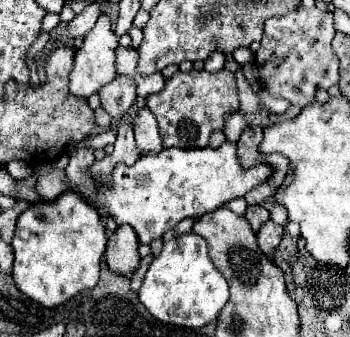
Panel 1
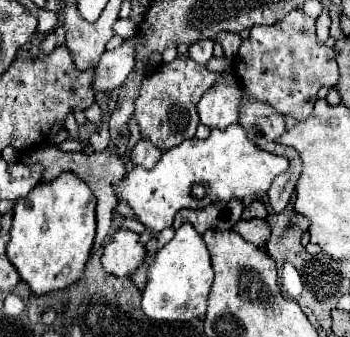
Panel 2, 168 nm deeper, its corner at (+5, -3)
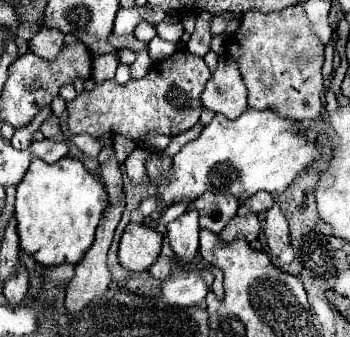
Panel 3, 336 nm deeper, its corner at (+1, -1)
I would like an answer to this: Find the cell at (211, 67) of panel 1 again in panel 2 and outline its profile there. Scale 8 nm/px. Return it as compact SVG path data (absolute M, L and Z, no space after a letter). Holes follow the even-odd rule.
M199 41L189 47L189 57L201 65L207 65L213 59L213 41Z

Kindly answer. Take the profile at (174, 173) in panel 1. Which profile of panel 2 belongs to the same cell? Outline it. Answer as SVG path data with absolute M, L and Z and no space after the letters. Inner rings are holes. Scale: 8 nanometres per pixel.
M231 125L227 129L213 129L207 139L191 139L183 141L183 145L177 145L163 153L163 157L157 161L153 169L143 169L135 165L121 181L113 185L115 197L123 203L127 203L133 209L133 217L145 225L145 229L157 237L165 227L171 227L173 217L177 211L185 209L203 209L211 203L219 201L231 201L231 199L245 199L247 195L259 195L263 197L271 185L271 181L281 175L289 167L289 159L277 157L273 153L261 151L245 133L241 125Z

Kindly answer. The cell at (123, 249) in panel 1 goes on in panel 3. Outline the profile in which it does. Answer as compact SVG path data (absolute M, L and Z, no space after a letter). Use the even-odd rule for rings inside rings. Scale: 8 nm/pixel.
M129 223L121 237L119 261L129 271L145 271L157 261L161 245L163 235L159 231L141 223Z

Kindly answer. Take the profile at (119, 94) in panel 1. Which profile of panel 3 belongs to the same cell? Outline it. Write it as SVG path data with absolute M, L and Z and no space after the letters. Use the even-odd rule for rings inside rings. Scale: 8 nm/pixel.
M117 51L95 57L95 59L93 59L93 79L95 79L95 81L113 79L117 65L119 65L119 55L117 55Z

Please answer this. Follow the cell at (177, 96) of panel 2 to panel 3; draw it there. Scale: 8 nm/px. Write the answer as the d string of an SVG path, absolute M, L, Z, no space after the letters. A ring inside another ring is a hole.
M175 51L171 57L153 63L153 67L149 69L149 73L141 79L131 79L127 85L119 85L113 79L103 81L103 83L95 83L95 87L91 91L81 91L73 101L67 103L67 131L77 135L77 133L87 133L91 137L101 137L107 133L115 137L115 135L125 135L129 141L137 143L143 137L149 135L179 135L187 129L191 129L199 117L201 117L201 91L205 87L205 83L209 81L211 73L203 61L203 57L195 57L193 53L183 51Z

